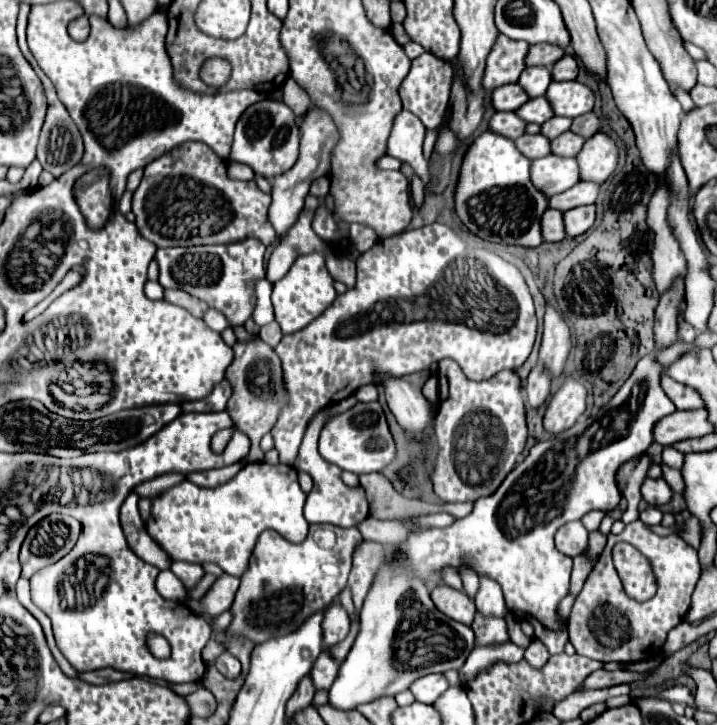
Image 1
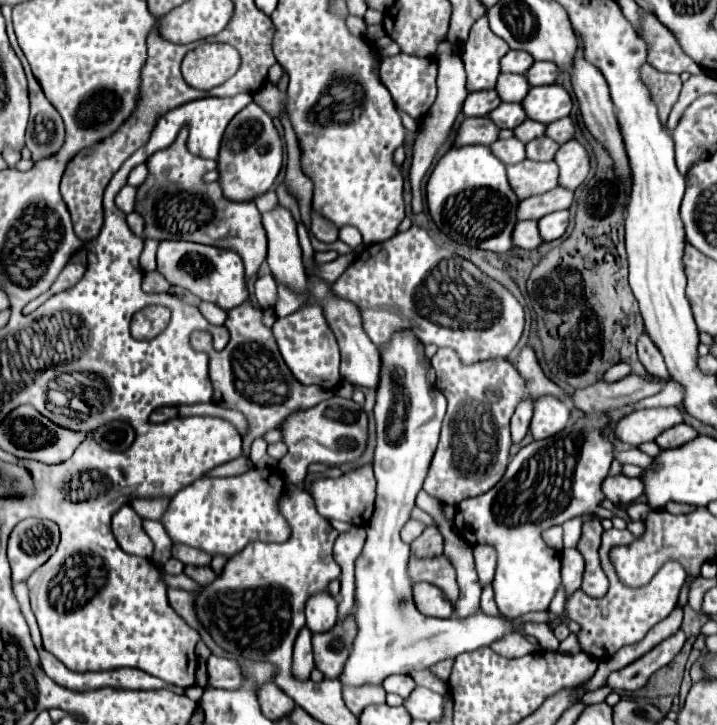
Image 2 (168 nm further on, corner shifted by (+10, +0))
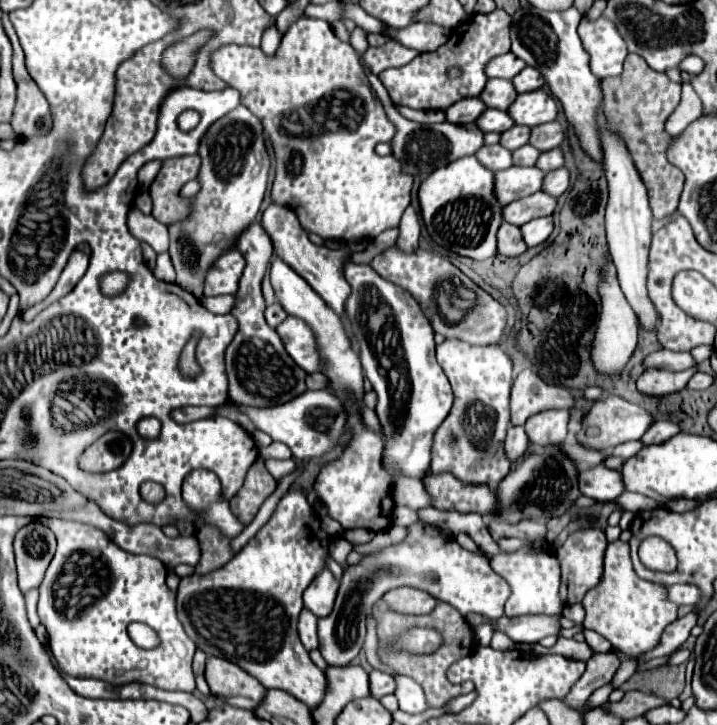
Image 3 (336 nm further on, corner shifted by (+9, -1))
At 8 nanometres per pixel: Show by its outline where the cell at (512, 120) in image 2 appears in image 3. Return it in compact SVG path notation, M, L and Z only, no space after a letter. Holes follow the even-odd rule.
M485 109L485 113L475 123L481 125L481 129L485 129L485 133L487 131L503 133L515 125L511 115L507 111L501 111L501 109Z

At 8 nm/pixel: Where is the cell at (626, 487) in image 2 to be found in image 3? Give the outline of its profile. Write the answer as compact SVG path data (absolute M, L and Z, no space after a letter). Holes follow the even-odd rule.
M601 465L589 471L581 471L579 485L581 493L595 501L617 501L617 497L621 497L625 491L623 475Z

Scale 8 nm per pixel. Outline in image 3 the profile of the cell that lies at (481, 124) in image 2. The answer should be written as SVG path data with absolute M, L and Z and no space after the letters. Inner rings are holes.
M383 103L383 105L387 111L387 117L397 125L397 133L391 141L393 155L397 159L401 159L401 163L405 165L405 171L409 175L427 177L437 167L443 167L463 155L475 155L483 147L483 131L475 123L457 125L457 123L445 121L439 125L419 125L419 123L413 123L409 119L401 117L401 113L393 105L389 105L389 103Z

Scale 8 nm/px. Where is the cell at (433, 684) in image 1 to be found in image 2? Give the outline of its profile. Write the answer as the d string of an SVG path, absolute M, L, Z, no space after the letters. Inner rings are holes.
M388 676L388 680L384 680L384 690L386 692L394 692L402 698L408 698L410 692L414 690L414 680L410 676Z

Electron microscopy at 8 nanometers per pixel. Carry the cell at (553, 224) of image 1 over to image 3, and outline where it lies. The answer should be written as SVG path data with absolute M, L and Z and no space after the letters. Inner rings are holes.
M503 223L497 233L497 251L505 257L517 257L527 251L521 229L511 223Z

